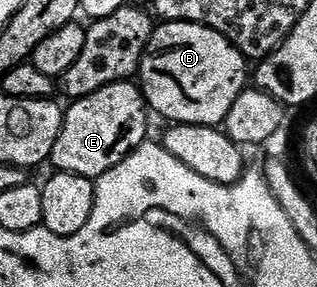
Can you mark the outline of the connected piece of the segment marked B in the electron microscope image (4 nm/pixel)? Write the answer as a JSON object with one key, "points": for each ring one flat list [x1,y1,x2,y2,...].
{"points":[[163,22,156,25,151,32,151,42,143,54,143,62,137,71,138,81,141,83,143,97,152,111,155,110,171,124,185,126,213,126,218,127,226,123,229,108,233,108,233,100,241,96,241,92,248,85,248,59,225,36,207,26,192,22]]}

